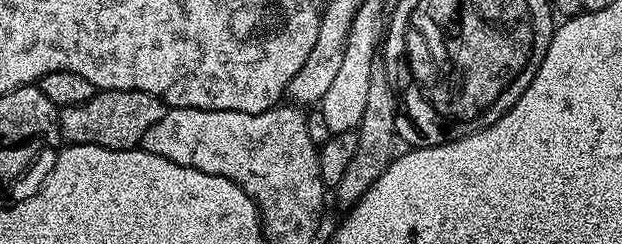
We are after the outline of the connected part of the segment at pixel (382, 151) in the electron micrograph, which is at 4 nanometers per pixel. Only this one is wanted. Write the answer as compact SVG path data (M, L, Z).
M376 57L372 61L372 77L368 77L368 101L364 105L364 117L358 122L356 128L358 141L356 154L352 157L348 169L344 169L344 177L340 177L336 194L346 209L354 206L380 181L380 173L388 169L388 165L395 157L392 155L391 136L395 133L394 122L398 112L398 100L394 90L390 88L390 82L386 76L386 63L382 58Z

